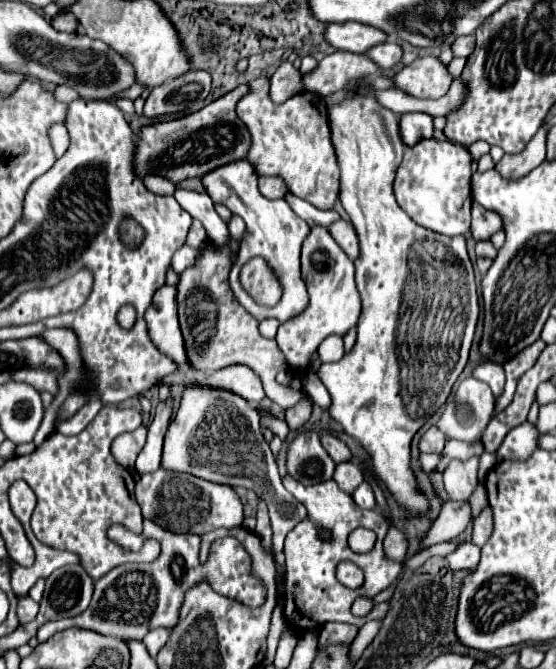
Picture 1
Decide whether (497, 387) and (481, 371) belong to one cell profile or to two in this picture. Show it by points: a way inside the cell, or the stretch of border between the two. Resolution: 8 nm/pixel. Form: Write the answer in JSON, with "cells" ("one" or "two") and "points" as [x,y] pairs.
{"cells":"one","points":[[496,374]]}

